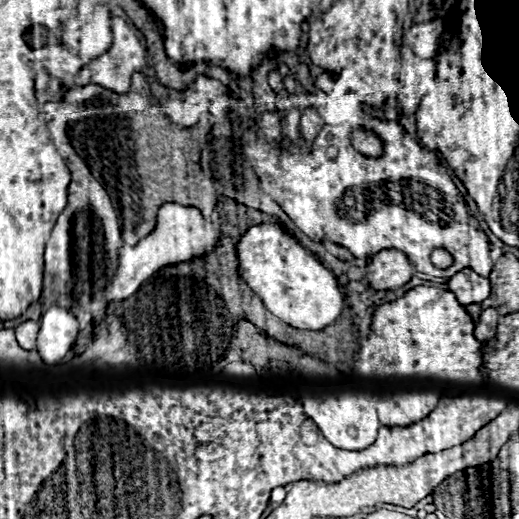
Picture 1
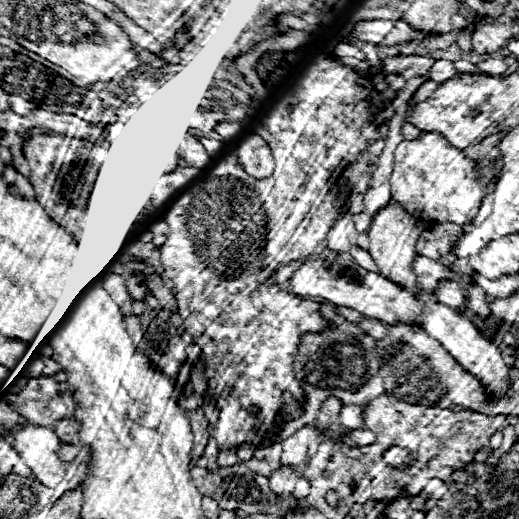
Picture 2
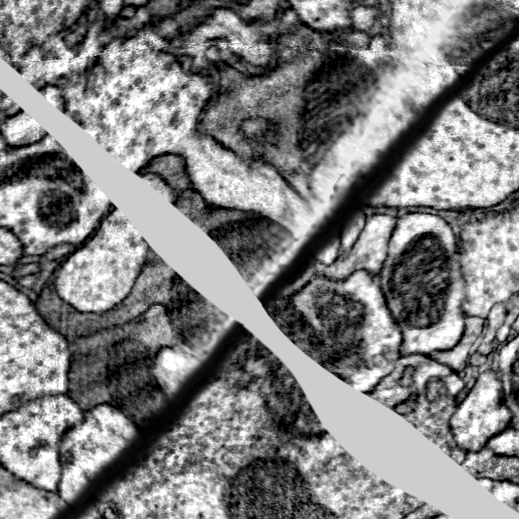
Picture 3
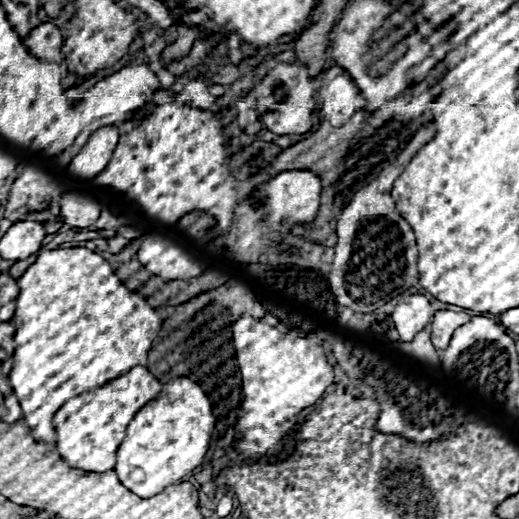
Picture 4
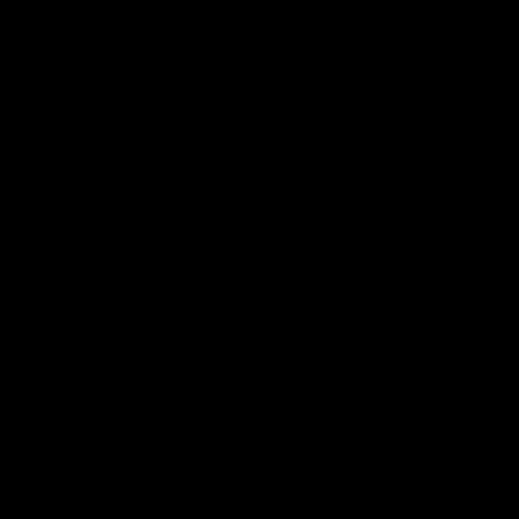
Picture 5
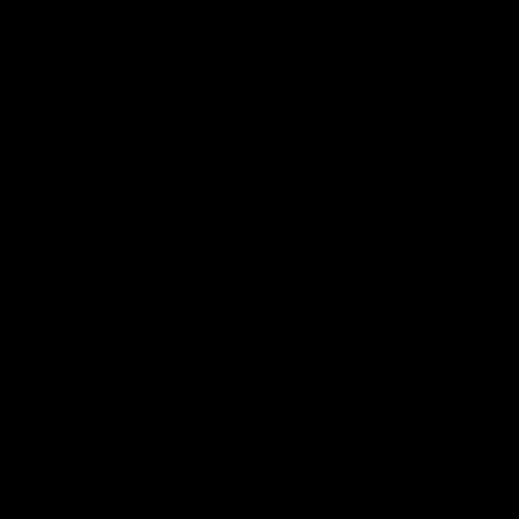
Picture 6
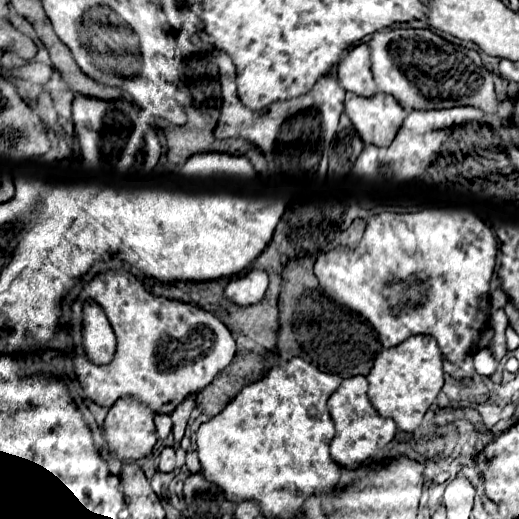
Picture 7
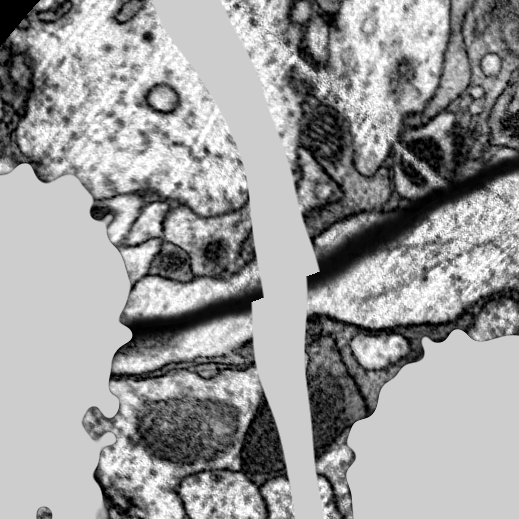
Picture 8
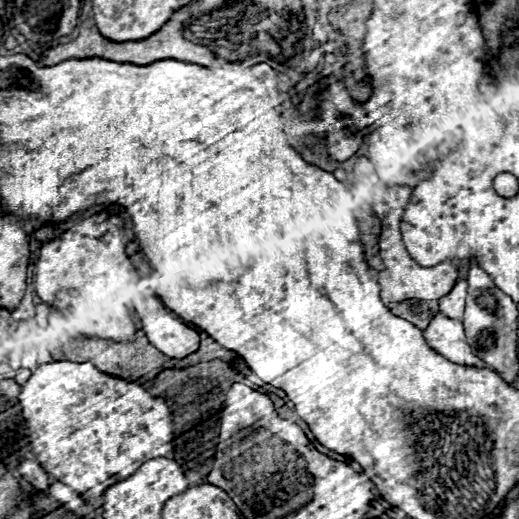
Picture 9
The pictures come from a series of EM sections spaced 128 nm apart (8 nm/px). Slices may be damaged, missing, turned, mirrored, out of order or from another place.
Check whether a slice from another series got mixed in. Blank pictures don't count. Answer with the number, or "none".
2

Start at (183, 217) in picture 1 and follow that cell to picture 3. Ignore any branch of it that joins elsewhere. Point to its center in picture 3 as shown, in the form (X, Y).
(117, 118)

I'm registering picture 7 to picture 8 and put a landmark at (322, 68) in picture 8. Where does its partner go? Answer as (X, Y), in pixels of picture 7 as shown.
(182, 12)

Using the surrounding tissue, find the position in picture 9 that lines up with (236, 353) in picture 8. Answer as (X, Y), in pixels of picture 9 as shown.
(264, 378)

